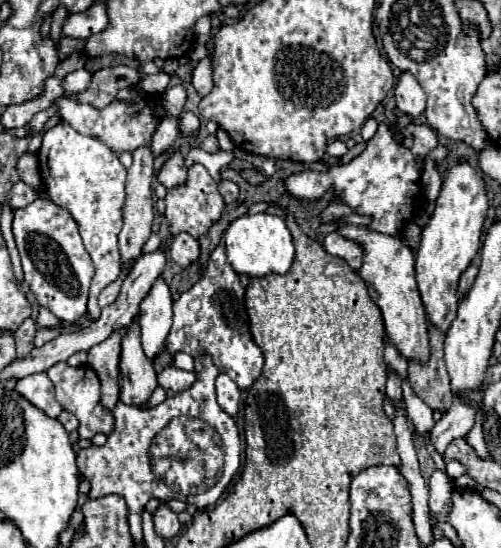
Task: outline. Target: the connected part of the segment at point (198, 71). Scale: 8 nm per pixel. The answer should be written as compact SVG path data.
M202 58L196 64L194 76L192 76L192 86L196 88L196 92L200 96L206 96L212 90L212 66L210 66L210 58Z

